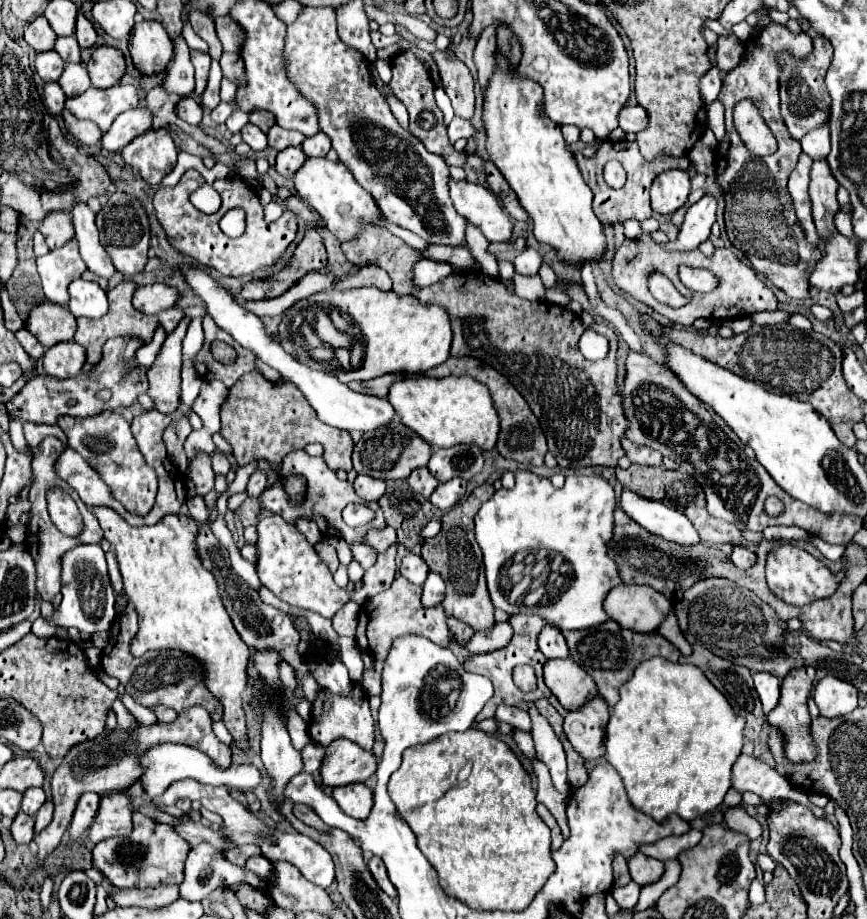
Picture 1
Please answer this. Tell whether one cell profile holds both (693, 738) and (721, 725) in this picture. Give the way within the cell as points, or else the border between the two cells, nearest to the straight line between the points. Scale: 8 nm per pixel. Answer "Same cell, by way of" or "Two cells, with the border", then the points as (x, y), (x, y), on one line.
Same cell, by way of (708, 738)

